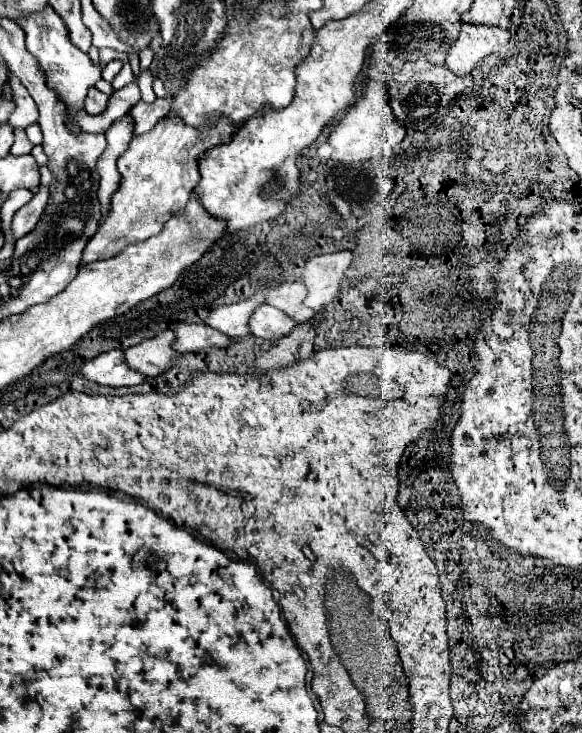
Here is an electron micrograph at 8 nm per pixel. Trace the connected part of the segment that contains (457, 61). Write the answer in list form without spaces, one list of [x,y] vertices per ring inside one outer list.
[[[462,24],[462,32],[452,52],[448,52],[446,66],[458,76],[466,76],[478,68],[486,56],[506,48],[510,38],[510,32],[502,28]]]

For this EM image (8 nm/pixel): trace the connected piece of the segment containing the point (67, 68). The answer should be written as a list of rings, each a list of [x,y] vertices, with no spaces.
[[[44,8],[40,16],[32,16],[32,20],[24,20],[24,32],[26,32],[26,48],[36,58],[38,70],[46,78],[46,86],[52,88],[58,94],[58,100],[66,106],[66,126],[72,132],[82,132],[78,126],[78,114],[84,110],[84,96],[88,88],[92,88],[100,80],[102,68],[92,64],[88,54],[80,52],[66,34],[66,26],[62,18],[52,10]]]

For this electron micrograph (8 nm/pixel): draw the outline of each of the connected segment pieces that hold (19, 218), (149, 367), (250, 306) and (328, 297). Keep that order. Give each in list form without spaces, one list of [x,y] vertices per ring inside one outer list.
[[[40,186],[40,192],[36,196],[32,196],[32,200],[14,214],[12,232],[14,232],[16,238],[22,238],[22,236],[26,236],[28,232],[34,230],[36,222],[40,220],[42,212],[46,208],[46,202],[48,202],[48,188]]]
[[[172,330],[162,332],[162,336],[156,336],[152,340],[144,340],[128,350],[128,364],[136,368],[138,372],[144,372],[146,376],[160,376],[160,372],[168,372],[172,364],[178,358],[178,352],[172,348],[176,342],[176,336]]]
[[[244,300],[238,304],[228,304],[228,306],[220,306],[216,308],[208,318],[206,324],[216,328],[218,332],[224,332],[226,336],[232,338],[246,338],[252,336],[248,320],[252,316],[252,312],[262,304],[264,300]]]
[[[346,250],[312,256],[302,272],[302,282],[308,288],[304,304],[314,310],[322,310],[326,304],[336,300],[340,296],[340,286],[352,260],[354,254]]]

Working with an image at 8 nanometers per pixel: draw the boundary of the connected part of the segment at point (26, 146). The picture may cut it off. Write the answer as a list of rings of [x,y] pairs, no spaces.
[[[14,132],[14,142],[10,148],[10,154],[14,156],[30,154],[33,148],[32,142],[28,140],[26,132]]]

